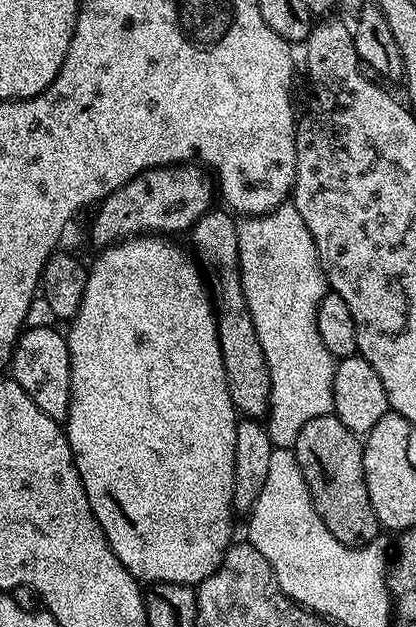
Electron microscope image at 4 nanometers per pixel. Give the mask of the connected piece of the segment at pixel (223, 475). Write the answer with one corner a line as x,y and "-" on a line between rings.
149,233
147,235
138,235
131,239
123,239
120,243
114,243
111,247
103,248
97,254
100,256
93,261
92,267
90,263
88,280
86,281
84,296
82,297
82,305
78,305
78,313
67,324
68,331
66,330
68,352
70,353
70,385
72,386
72,400
68,406
68,418
66,420
66,434
68,444
72,450
72,460
78,469
78,477
82,481
82,485
86,489
86,497
90,501
90,509
94,513
98,525
106,533
106,541
110,545
110,549
114,549
118,561
122,561
122,565
126,565
126,569
130,574
144,585
150,583
187,583
189,585
199,585
206,581
206,577
210,577
219,569
222,557
234,542
234,536
232,536
232,518
234,518
232,498
234,497
234,433
236,432
238,422
238,412
236,406
232,404
230,389
226,381
226,369
222,361
222,349
220,348
220,338
216,328
216,309
213,296
210,294
209,284
206,282
197,260
187,250
184,252
178,244
171,243
168,239
171,238
165,237
160,233

